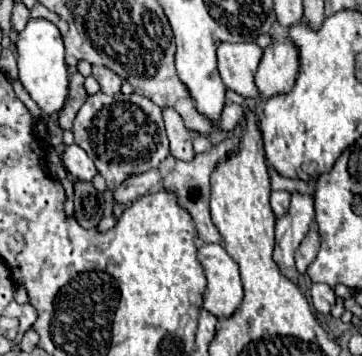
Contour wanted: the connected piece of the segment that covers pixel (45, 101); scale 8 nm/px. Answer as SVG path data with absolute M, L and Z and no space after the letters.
M45 18L31 20L27 28L19 34L17 42L17 60L19 60L19 80L29 96L37 102L43 114L57 114L67 102L69 74L65 64L65 46L59 30Z

